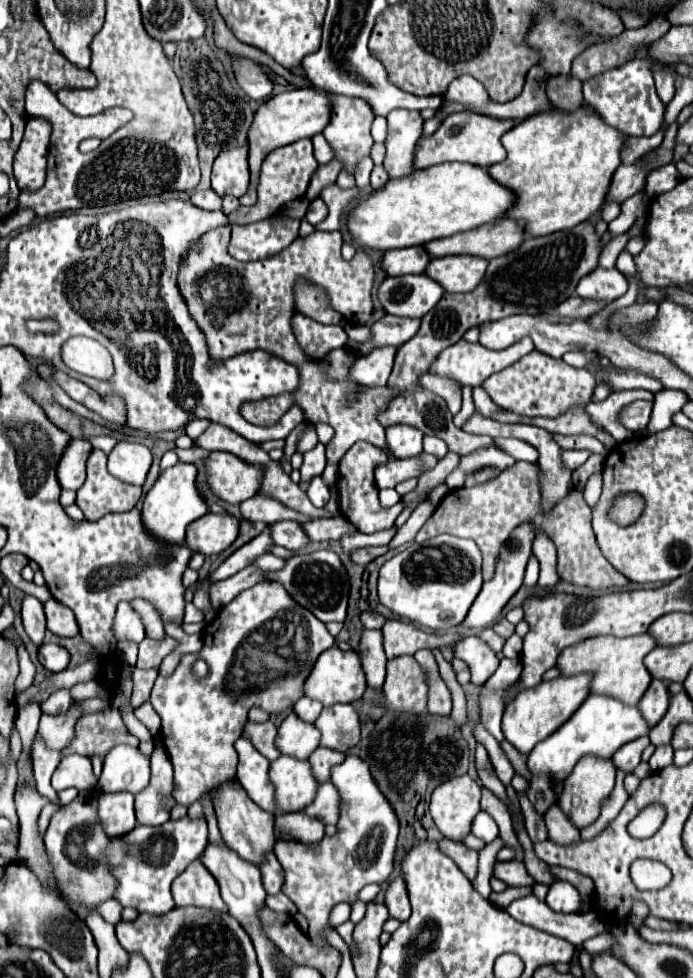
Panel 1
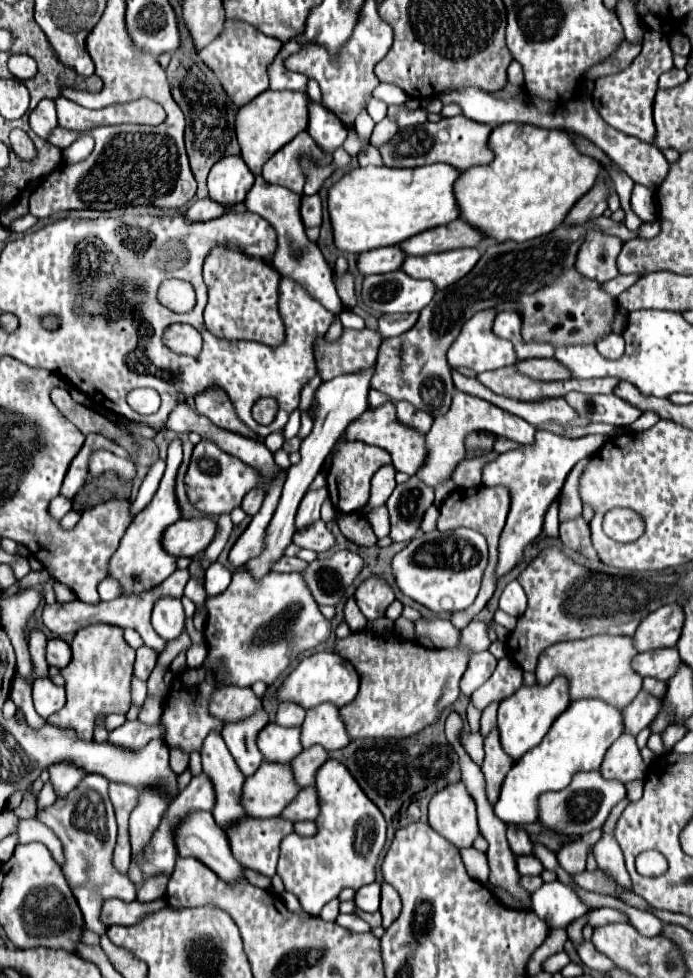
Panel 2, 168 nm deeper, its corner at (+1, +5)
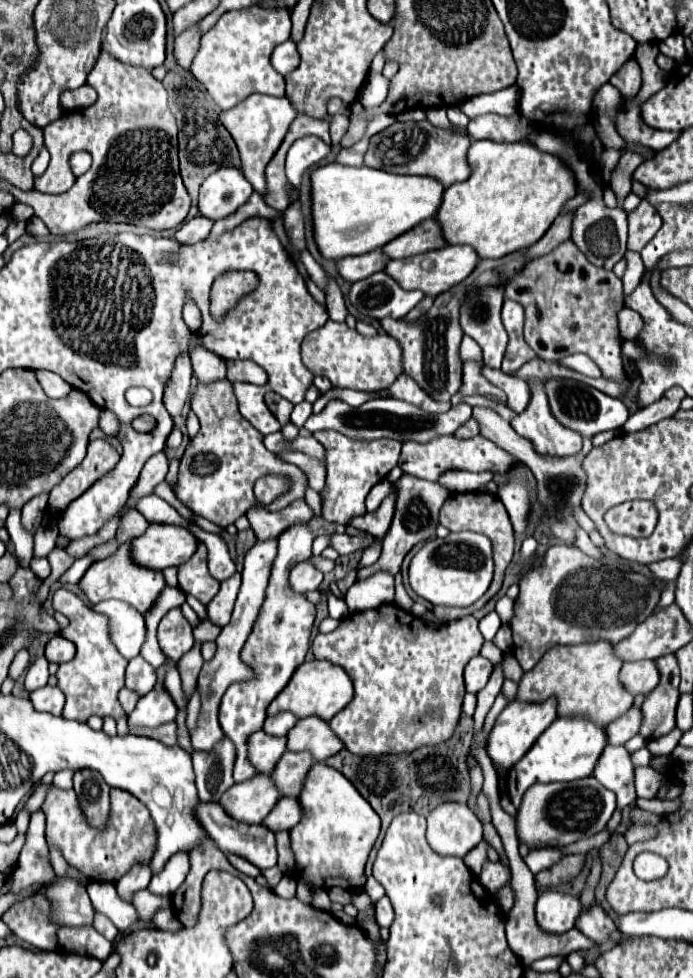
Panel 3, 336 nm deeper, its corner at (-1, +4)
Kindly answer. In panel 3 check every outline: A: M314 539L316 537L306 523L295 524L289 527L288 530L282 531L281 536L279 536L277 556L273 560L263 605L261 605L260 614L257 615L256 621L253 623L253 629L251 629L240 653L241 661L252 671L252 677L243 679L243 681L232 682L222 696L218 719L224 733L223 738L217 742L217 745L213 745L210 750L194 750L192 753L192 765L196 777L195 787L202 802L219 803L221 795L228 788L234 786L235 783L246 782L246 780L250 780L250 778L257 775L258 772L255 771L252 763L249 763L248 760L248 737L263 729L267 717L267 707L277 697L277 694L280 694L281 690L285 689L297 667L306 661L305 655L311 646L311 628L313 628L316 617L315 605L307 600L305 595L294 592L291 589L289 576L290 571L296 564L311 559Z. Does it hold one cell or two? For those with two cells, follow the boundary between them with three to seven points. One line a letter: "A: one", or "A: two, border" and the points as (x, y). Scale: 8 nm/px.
A: two, border (224, 735), (231, 740), (235, 749), (232, 777), (236, 782)

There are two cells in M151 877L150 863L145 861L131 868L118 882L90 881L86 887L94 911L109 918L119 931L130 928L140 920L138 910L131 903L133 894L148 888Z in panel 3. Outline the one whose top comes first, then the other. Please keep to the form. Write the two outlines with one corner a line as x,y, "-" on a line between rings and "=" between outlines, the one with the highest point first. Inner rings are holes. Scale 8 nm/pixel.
148,861
135,865
128,874
125,874
118,882
114,883
117,895
120,895
120,898
124,901
131,903
133,894
149,887
151,877
152,869
=
92,880
86,887
94,911
109,918
119,931
130,928
140,920
135,906
117,895
114,883

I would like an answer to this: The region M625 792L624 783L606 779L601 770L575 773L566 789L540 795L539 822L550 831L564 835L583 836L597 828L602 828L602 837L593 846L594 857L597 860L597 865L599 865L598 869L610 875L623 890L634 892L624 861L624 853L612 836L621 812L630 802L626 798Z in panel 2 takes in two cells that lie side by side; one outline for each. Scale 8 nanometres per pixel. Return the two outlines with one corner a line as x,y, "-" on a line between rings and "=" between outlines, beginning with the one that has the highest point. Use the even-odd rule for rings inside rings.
601,770
575,773
566,789
540,795
539,822
545,828
559,834
586,835
590,831
602,828
611,810
626,798
625,792
624,783
606,779
=
625,798
611,810
607,822
602,826
603,835
597,843
594,843
593,848
594,857
597,860
597,865
599,865
598,869
610,875
623,890
634,892
633,884
624,861
624,853
619,848
614,836
612,836
621,812
625,810
629,802

